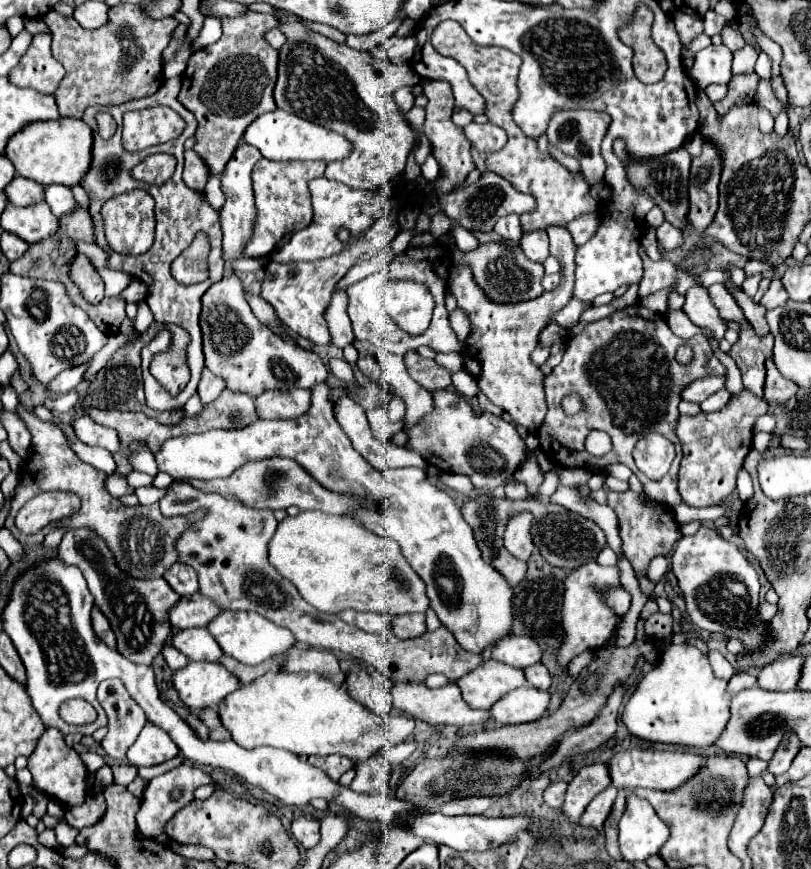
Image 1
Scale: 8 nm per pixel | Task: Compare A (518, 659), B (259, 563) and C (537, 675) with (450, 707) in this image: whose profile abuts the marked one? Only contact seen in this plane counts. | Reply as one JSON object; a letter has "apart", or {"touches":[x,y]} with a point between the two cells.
{"A":"apart","B":{"touches":[409,681]},"C":"apart"}

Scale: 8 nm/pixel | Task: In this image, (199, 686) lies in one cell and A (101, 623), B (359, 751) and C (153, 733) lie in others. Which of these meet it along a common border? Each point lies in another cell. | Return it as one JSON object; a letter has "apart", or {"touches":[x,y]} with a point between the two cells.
{"A":"apart","B":{"touches":[229,694]},"C":"apart"}

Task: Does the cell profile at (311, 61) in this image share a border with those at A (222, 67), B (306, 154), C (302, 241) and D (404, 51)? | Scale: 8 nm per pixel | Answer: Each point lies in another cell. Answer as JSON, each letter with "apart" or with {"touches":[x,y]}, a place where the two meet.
{"A":{"touches":[276,80]},"B":{"touches":[323,126]},"C":{"touches":[346,184]},"D":{"touches":[380,58]}}

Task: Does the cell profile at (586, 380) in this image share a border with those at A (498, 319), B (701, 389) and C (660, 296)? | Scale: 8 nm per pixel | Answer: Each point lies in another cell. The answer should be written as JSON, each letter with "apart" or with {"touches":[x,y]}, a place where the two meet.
{"A":{"touches":[546,404]},"B":{"touches":[699,378]},"C":{"touches":[650,309]}}

